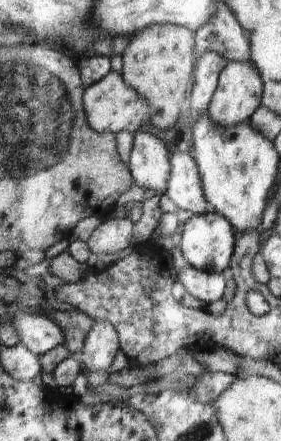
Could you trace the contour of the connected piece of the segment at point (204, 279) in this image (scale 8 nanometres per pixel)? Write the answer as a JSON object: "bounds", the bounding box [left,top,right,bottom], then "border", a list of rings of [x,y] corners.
{"bounds":[175,265,227,305],"border":[[[185,265],[177,269],[175,280],[179,280],[185,291],[206,305],[223,297],[227,277],[222,272],[209,272]]]}

